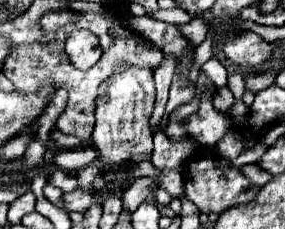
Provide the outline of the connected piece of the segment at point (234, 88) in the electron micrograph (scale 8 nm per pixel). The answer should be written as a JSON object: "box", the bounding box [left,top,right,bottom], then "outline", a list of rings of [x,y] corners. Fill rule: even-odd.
{"box":[227,73,245,101],"outline":[[[233,73],[233,75],[229,75],[229,83],[227,83],[227,87],[231,89],[235,101],[241,101],[241,99],[243,99],[243,95],[245,95],[245,81],[243,81],[243,75],[241,75],[241,73]]]}

